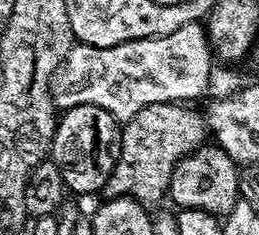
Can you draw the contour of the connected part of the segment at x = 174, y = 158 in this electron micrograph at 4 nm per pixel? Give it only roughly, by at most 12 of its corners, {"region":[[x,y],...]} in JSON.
{"region":[[144,106],[104,189],[153,206],[208,140],[203,113]]}

